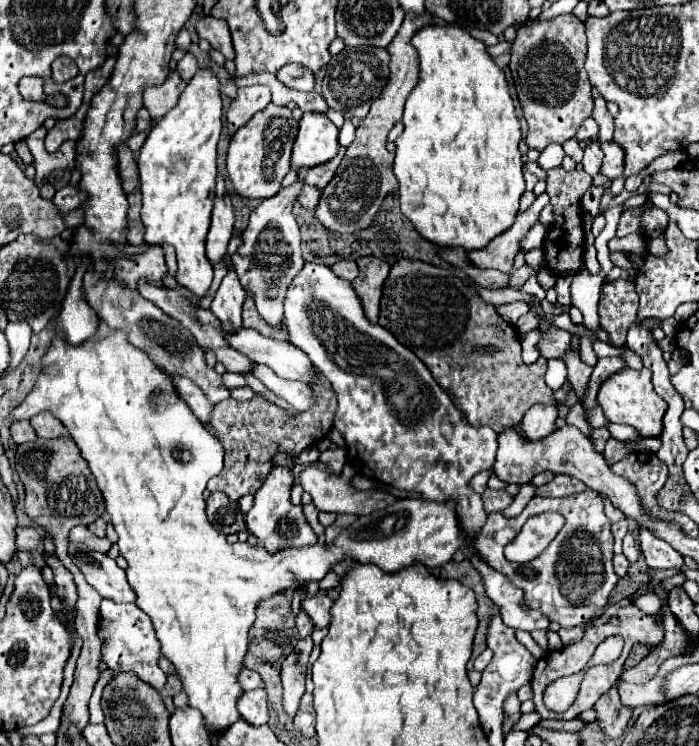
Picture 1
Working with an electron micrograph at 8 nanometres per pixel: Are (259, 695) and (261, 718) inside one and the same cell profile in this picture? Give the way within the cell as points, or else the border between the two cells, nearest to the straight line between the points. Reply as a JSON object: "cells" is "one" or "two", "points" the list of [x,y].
{"cells":"one","points":[[262,707]]}

